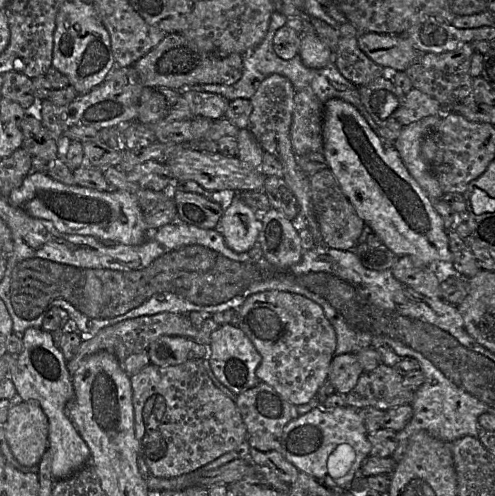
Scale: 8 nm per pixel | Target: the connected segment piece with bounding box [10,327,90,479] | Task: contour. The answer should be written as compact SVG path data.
M27 328L22 337L22 349L10 373L17 398L37 403L49 420L48 449L51 452L51 468L56 479L64 479L86 466L90 450L68 415L68 405L74 396L72 376L67 360L55 344L52 334L43 328Z

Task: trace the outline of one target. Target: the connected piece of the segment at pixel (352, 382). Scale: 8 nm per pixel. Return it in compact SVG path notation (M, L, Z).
M335 354L330 365L328 381L337 393L347 394L356 386L362 373L356 354Z

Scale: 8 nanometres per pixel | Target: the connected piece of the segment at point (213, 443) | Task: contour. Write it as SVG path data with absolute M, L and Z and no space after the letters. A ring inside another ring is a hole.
M187 360L172 366L150 363L131 375L135 435L140 446L140 456L145 460L150 475L174 477L195 472L221 455L246 441L248 431L235 400L215 386L206 371L206 360Z

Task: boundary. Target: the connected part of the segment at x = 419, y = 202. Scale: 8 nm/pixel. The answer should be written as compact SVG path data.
M331 98L324 103L322 138L322 154L327 168L335 176L358 216L389 249L398 257L410 256L419 266L440 274L441 277L445 274L459 274L451 267L452 254L443 218L435 211L432 199L410 175L390 142L384 142L352 105L337 98Z

